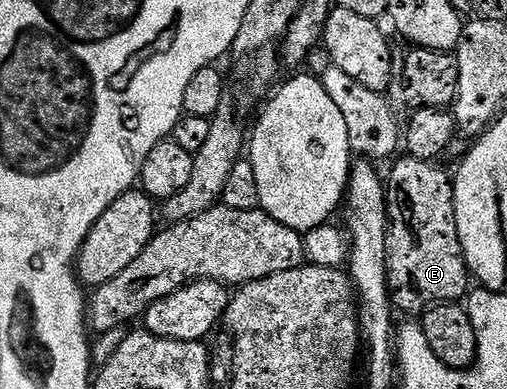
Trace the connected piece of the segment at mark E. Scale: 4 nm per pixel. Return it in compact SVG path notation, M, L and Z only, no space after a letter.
M403 157L385 180L386 284L399 312L421 313L439 303L458 303L472 287L454 216L451 172L429 159Z

